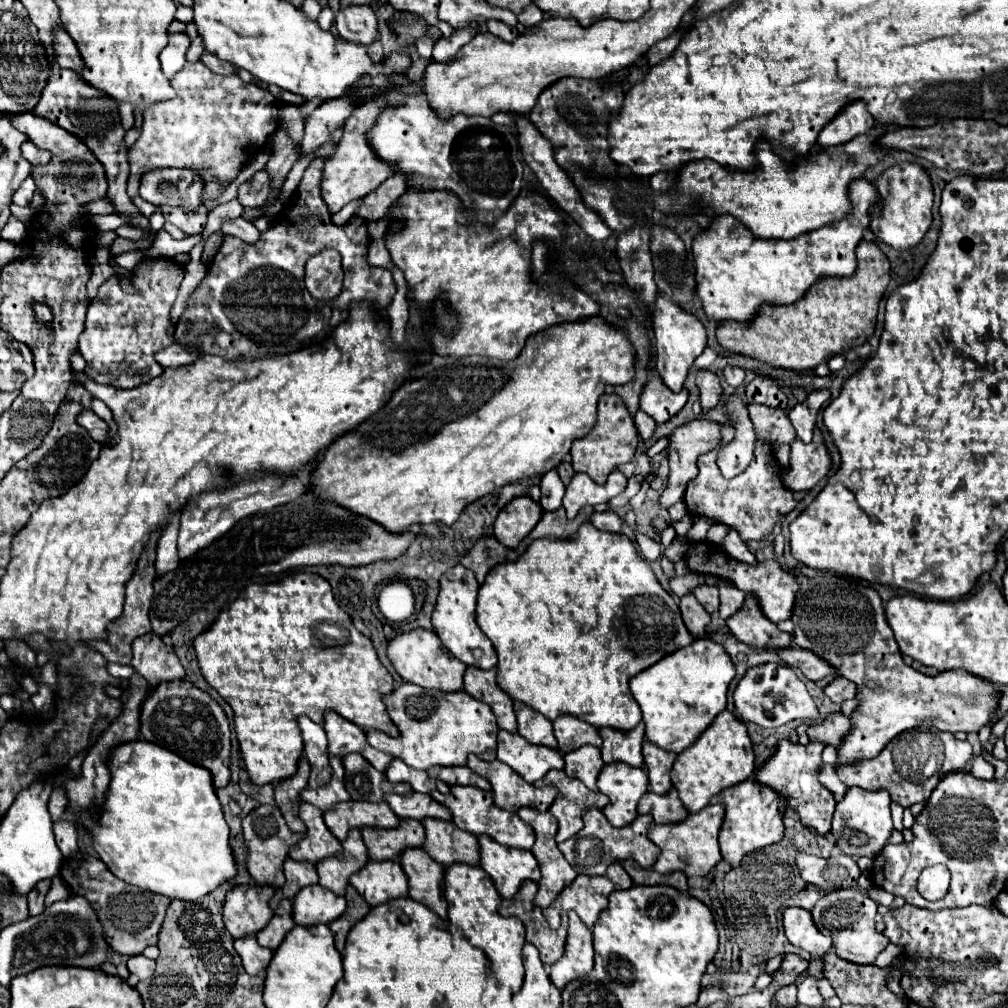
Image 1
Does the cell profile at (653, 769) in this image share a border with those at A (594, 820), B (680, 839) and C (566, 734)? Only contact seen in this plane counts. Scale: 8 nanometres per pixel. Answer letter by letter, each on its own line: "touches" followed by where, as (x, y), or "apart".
A: apart
B: apart
C: apart

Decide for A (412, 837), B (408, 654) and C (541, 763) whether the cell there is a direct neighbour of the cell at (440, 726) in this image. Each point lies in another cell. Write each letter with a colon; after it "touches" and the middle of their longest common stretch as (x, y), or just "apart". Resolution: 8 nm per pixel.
A: apart
B: touches (431, 688)
C: touches (496, 743)

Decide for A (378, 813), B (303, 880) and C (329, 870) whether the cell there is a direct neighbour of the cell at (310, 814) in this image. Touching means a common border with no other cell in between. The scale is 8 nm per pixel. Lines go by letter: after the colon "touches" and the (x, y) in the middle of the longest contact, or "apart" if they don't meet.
A: touches (329, 829)
B: touches (301, 860)
C: touches (331, 855)

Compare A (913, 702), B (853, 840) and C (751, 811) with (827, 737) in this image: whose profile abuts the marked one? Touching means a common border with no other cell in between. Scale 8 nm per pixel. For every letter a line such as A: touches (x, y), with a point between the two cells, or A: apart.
A: touches (847, 732)
B: apart
C: apart

